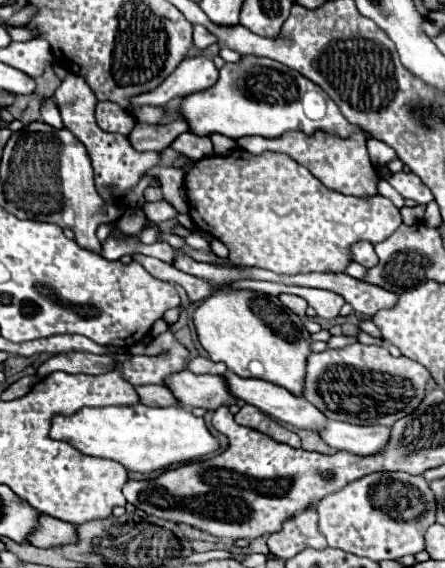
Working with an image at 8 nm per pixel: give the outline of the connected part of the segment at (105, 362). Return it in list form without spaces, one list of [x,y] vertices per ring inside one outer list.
[[[68,352],[68,354],[54,354],[50,356],[44,364],[40,364],[38,368],[38,378],[46,378],[48,374],[56,372],[56,370],[64,370],[64,372],[86,372],[86,374],[98,374],[98,370],[110,370],[112,358],[102,354],[84,354],[84,352]]]

